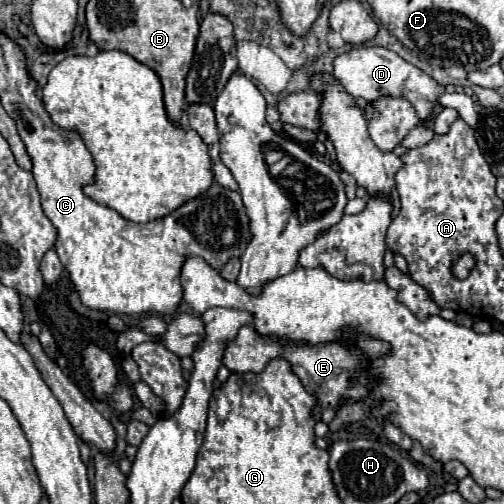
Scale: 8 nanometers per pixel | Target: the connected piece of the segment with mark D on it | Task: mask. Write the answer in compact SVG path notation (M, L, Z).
M361 45L359 49L355 47L347 53L337 55L333 61L333 75L341 81L341 85L347 89L347 93L351 93L355 99L361 99L361 101L371 101L371 99L377 99L381 95L409 99L421 119L429 117L429 113L437 105L437 97L445 91L429 75L425 75L415 65L403 61L397 53L393 53L385 47Z

